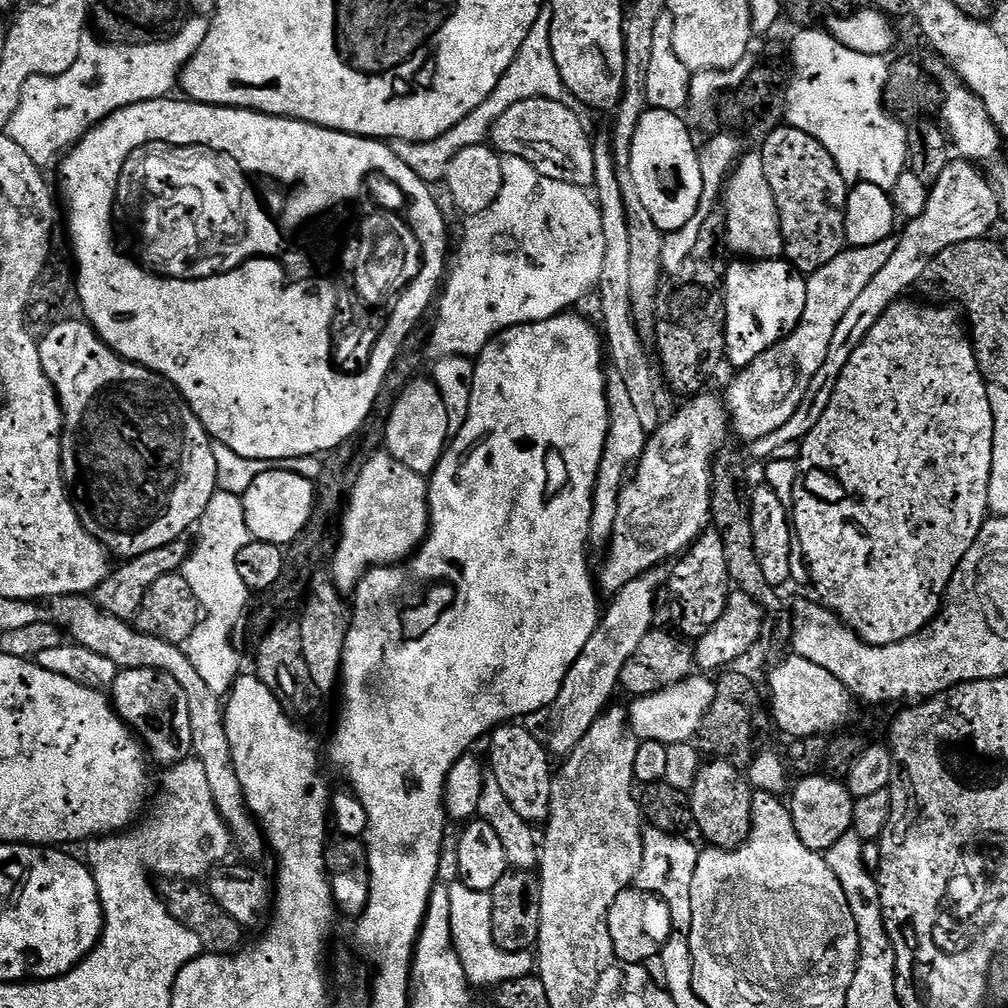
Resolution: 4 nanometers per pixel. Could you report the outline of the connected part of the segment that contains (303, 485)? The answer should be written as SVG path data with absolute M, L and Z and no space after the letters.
M274 469L258 474L250 488L242 495L242 499L249 537L288 546L302 535L311 522L312 513L316 511L318 488L313 481L300 474Z

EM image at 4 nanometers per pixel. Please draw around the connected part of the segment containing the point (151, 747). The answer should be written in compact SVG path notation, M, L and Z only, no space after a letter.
M129 668L126 676L128 684L117 682L110 688L116 715L136 733L153 761L171 766L189 759L193 755L190 702L182 686L170 674L153 668Z

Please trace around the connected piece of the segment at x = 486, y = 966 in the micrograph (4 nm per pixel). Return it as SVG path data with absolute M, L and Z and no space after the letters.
M457 882L449 887L450 930L458 958L468 975L472 986L477 984L497 984L503 986L523 976L533 975L538 960L531 951L507 952L494 942L492 933L492 897L489 893L470 890Z

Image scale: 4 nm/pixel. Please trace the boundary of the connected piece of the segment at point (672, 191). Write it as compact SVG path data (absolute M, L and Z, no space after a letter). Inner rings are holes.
M649 107L636 124L636 133L630 154L630 170L642 206L650 210L650 218L667 234L677 232L690 218L696 216L700 205L702 170L698 144L692 141L686 125L674 112Z

